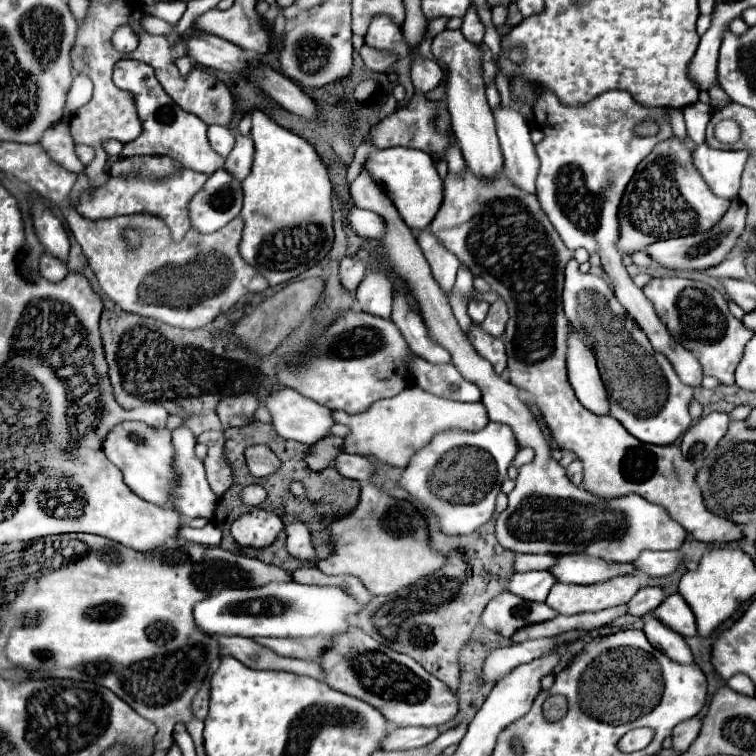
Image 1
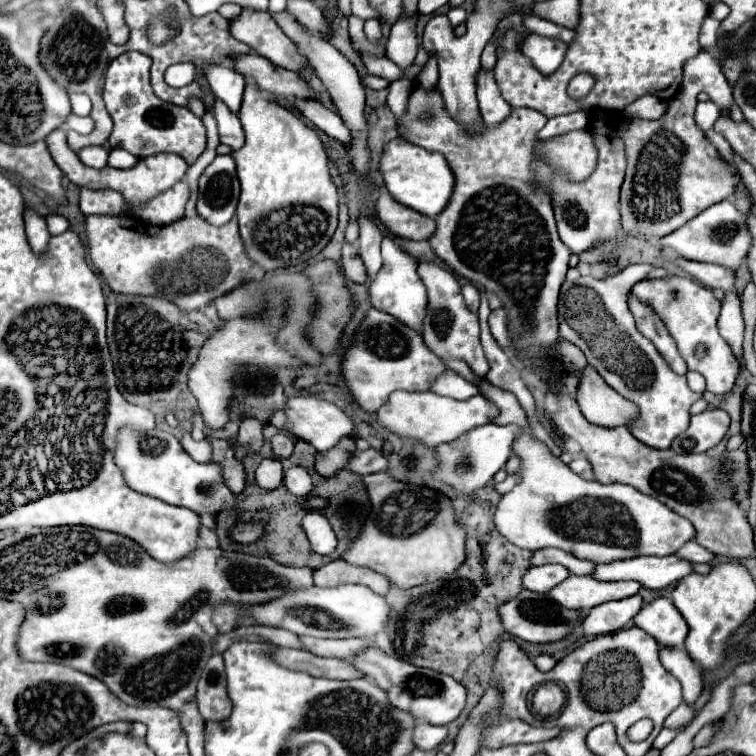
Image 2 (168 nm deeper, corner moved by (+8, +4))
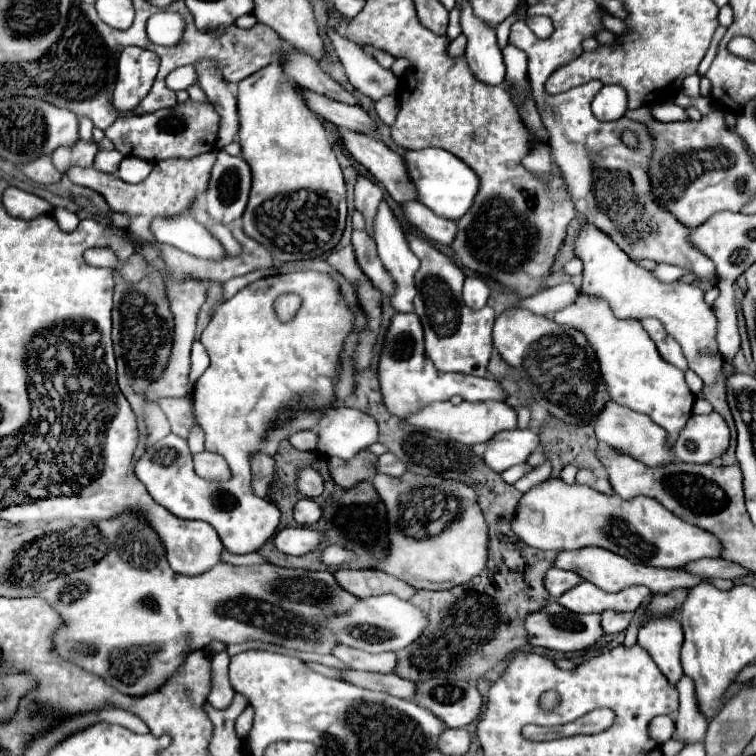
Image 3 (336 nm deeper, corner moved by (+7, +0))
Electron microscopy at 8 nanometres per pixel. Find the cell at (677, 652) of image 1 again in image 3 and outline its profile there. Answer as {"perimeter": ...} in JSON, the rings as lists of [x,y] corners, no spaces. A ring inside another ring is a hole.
{"perimeter":[[[683,675],[677,681],[677,691],[679,691],[679,711],[675,715],[675,727],[677,729],[675,729],[673,737],[681,739],[683,743],[703,741],[705,731],[707,731],[707,719],[697,705],[693,679]]]}

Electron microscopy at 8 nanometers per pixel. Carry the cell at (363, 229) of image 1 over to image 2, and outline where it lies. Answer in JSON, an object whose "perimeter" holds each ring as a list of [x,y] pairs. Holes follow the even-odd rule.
{"perimeter":[[[386,191],[380,195],[376,211],[380,215],[380,221],[396,237],[424,241],[436,231],[436,221],[432,217],[424,217],[422,213],[416,213],[414,209],[396,203]]]}

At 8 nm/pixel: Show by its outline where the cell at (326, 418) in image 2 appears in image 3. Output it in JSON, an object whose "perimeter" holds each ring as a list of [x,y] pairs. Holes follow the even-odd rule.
{"perimeter":[[[333,407],[313,427],[319,435],[317,449],[327,457],[349,459],[377,441],[377,423],[367,413],[349,407]]]}

